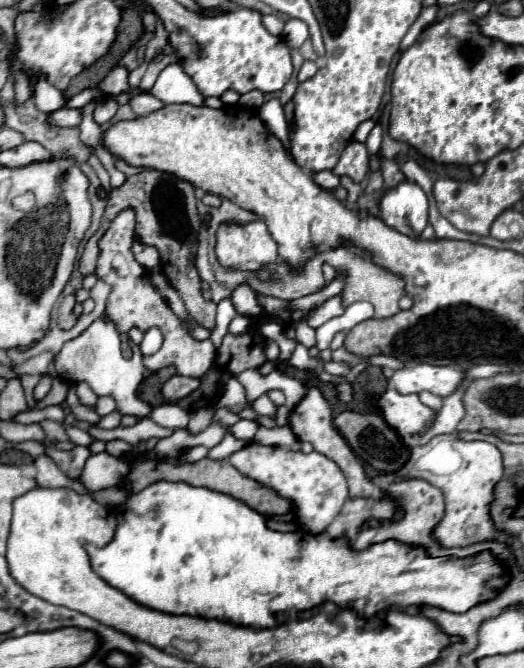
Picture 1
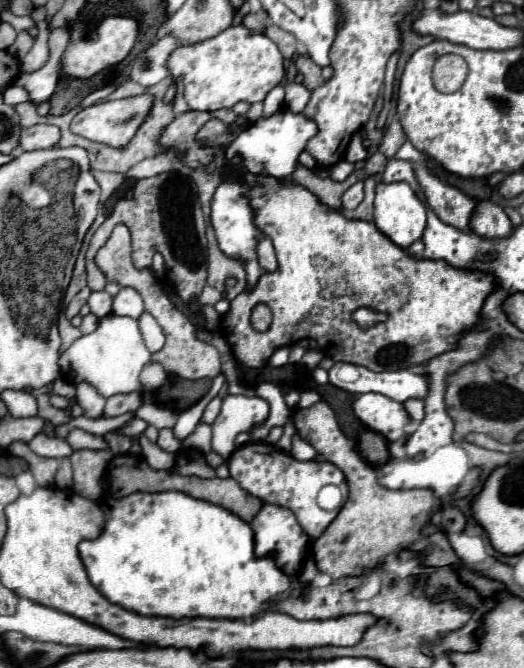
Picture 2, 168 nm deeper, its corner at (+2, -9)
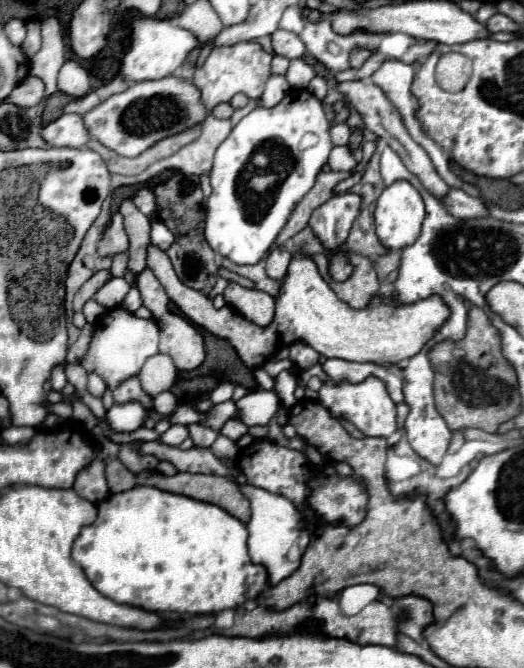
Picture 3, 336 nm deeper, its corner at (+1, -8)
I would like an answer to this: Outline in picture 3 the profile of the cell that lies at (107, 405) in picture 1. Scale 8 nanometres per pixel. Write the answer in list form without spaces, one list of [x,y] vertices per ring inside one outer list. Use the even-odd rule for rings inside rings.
[[[133,376],[133,378],[125,380],[123,384],[119,384],[119,386],[113,390],[113,400],[115,400],[115,404],[139,402],[139,404],[143,404],[143,408],[147,408],[147,410],[153,406],[151,396],[141,390],[141,384],[139,384],[139,378],[137,378],[137,376]]]

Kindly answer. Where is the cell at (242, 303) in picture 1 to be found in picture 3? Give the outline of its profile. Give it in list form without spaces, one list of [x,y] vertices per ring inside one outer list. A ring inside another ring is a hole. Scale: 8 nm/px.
[[[291,90],[275,108],[255,108],[247,114],[225,138],[225,142],[215,152],[215,162],[211,168],[213,192],[205,202],[205,238],[217,254],[223,254],[235,264],[257,264],[269,252],[277,234],[285,226],[295,204],[313,188],[315,176],[327,162],[333,144],[329,138],[329,120],[325,116],[321,100],[317,100],[309,90]],[[261,152],[269,158],[265,168],[253,164],[253,156]]]

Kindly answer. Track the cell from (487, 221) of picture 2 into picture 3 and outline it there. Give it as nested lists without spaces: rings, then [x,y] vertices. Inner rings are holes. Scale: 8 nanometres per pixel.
[[[453,188],[447,194],[445,208],[455,218],[487,218],[487,216],[491,216],[481,198],[473,198],[457,188]]]

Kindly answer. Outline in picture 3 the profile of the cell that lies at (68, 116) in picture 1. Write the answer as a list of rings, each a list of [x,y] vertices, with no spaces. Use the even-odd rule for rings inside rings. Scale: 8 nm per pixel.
[[[167,76],[151,82],[137,82],[125,92],[113,94],[83,114],[83,124],[89,134],[109,150],[121,156],[139,156],[157,140],[199,124],[205,116],[207,112],[199,102],[199,90],[179,76]]]

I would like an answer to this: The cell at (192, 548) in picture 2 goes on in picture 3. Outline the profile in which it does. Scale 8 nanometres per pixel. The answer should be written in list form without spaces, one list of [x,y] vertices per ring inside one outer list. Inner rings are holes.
[[[135,486],[127,492],[111,494],[97,508],[97,520],[81,530],[71,556],[83,568],[95,590],[113,602],[145,608],[149,612],[217,614],[227,608],[239,608],[247,600],[255,600],[267,586],[267,568],[253,564],[247,554],[247,526],[215,504],[163,492],[159,488]]]

